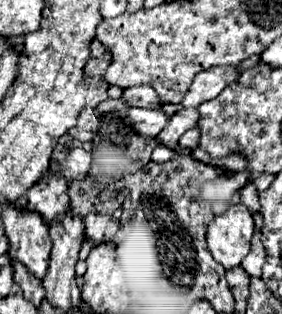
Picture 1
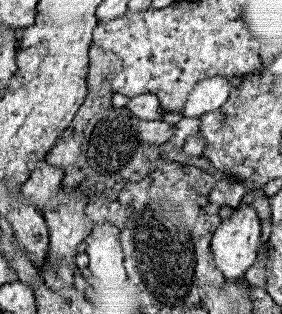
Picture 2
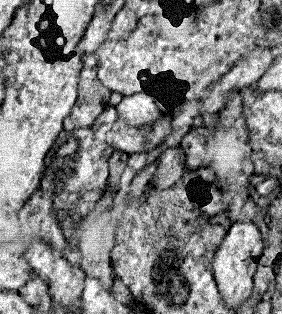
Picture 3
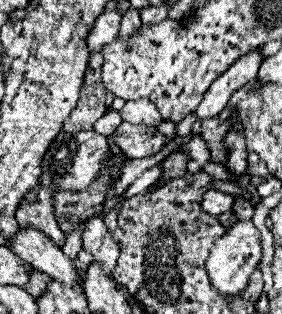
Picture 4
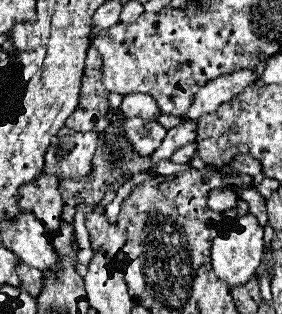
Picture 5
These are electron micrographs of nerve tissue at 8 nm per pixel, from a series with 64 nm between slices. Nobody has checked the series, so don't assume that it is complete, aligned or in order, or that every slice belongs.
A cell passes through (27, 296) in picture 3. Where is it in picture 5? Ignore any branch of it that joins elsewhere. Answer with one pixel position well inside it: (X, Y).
(32, 282)

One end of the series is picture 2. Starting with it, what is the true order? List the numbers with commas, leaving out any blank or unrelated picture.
2, 1, 5, 4, 3

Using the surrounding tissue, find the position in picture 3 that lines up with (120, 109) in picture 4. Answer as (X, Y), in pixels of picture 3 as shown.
(117, 105)

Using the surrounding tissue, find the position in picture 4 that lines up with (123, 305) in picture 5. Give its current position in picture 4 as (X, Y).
(122, 303)

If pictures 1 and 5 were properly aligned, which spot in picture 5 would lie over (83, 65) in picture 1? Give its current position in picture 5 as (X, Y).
(84, 74)

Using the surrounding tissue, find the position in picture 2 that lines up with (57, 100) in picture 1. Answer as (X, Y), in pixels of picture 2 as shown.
(56, 94)

